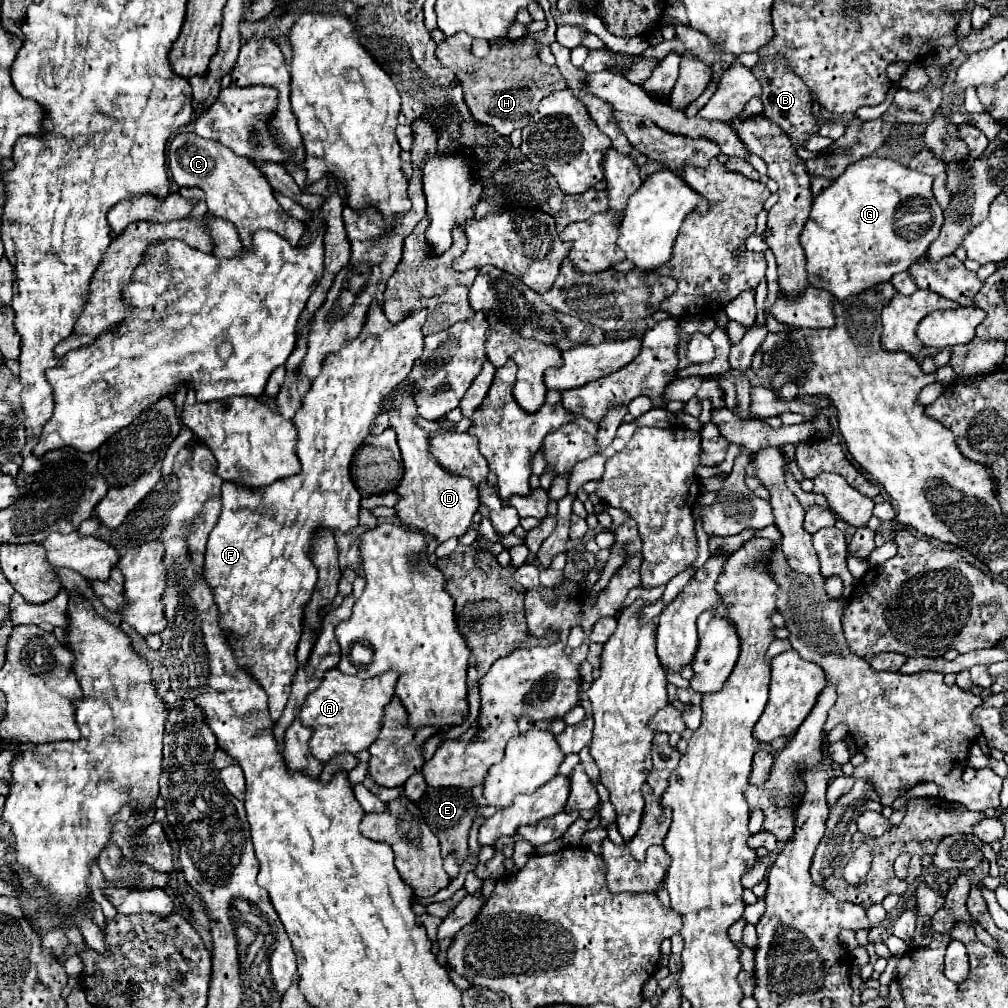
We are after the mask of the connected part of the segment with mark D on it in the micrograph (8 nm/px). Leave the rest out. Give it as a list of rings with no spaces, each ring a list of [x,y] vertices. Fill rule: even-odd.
[[[398,387],[396,391],[396,411],[390,413],[390,427],[398,435],[398,447],[404,461],[404,477],[396,489],[400,495],[396,509],[396,517],[408,529],[418,529],[422,533],[430,533],[436,537],[438,543],[444,543],[450,537],[462,537],[468,527],[472,525],[472,517],[480,507],[478,489],[466,477],[456,477],[442,469],[428,449],[426,433],[414,423],[416,415],[416,401],[406,387]]]

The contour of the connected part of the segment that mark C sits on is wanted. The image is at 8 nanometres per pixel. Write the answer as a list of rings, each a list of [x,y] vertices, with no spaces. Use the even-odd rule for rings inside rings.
[[[180,133],[170,145],[168,163],[172,177],[180,187],[200,187],[206,193],[208,211],[230,221],[238,229],[242,245],[248,245],[248,241],[252,241],[252,233],[258,229],[270,229],[288,239],[290,245],[298,245],[300,237],[304,235],[306,225],[282,211],[270,183],[260,173],[260,169],[256,169],[248,157],[232,153],[218,141],[202,139],[196,133]]]

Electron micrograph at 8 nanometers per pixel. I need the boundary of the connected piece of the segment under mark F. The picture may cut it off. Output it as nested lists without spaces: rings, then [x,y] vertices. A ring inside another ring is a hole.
[[[372,305],[362,333],[338,353],[328,355],[322,373],[314,379],[302,407],[294,415],[298,431],[296,455],[302,471],[296,477],[280,479],[264,489],[246,489],[232,483],[222,485],[222,513],[208,537],[204,577],[208,587],[214,591],[214,601],[220,611],[220,627],[228,635],[234,657],[238,657],[238,665],[248,669],[258,685],[266,689],[268,709],[274,723],[282,717],[290,697],[292,677],[298,669],[296,647],[302,635],[302,613],[318,581],[318,571],[308,557],[310,541],[318,529],[350,531],[358,525],[360,493],[350,481],[350,461],[354,451],[370,433],[374,419],[382,413],[382,403],[390,397],[394,387],[408,377],[414,361],[420,357],[424,321],[426,311],[418,311],[394,327],[382,309]]]

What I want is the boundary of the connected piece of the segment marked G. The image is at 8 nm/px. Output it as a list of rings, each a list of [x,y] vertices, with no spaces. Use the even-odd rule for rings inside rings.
[[[864,157],[844,171],[828,189],[822,191],[812,203],[810,217],[800,235],[800,245],[806,253],[808,283],[818,289],[830,291],[838,301],[850,295],[860,295],[866,289],[890,281],[924,255],[930,243],[938,237],[944,217],[942,209],[932,195],[932,177],[906,169],[892,159]]]

